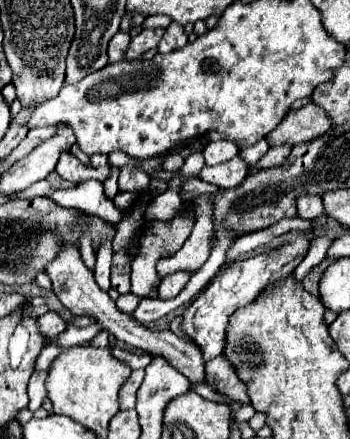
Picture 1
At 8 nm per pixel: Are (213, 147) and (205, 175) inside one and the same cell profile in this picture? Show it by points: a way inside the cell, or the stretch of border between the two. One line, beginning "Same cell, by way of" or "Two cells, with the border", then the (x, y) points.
Two cells, with the border (205, 166), (216, 166), (222, 163), (226, 163), (226, 161), (229, 161), (230, 159), (236, 157), (236, 155), (239, 155)

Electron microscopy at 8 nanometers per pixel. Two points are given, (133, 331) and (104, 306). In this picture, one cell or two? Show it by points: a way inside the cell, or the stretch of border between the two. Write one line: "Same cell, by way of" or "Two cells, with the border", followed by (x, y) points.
Same cell, by way of (132, 330)

